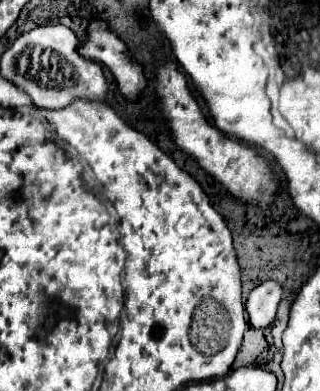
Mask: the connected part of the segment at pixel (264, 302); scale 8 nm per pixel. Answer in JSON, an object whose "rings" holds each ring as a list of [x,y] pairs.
{"rings":[[[267,280],[259,284],[255,290],[251,290],[245,310],[249,314],[249,324],[259,330],[269,326],[269,322],[275,318],[277,306],[281,300],[281,284],[275,280]]]}

